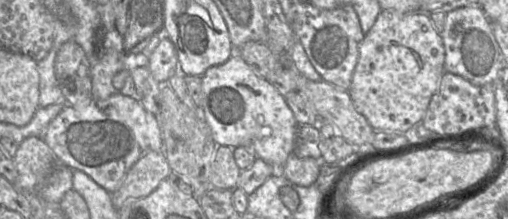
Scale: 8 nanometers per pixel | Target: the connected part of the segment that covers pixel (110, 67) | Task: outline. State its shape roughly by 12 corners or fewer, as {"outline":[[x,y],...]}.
{"outline":[[108,50],[91,68],[94,100],[124,95],[140,101],[131,74],[116,89],[122,70],[147,67],[144,53]]}

